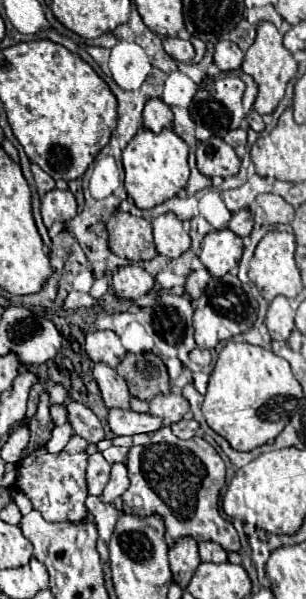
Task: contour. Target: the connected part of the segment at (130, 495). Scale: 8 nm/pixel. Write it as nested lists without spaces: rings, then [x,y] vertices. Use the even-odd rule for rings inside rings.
[[[163,426],[149,436],[147,446],[133,446],[127,456],[131,486],[123,492],[123,502],[139,518],[159,514],[165,522],[165,540],[173,546],[179,538],[191,536],[201,542],[217,542],[225,552],[239,552],[239,536],[217,508],[219,492],[225,484],[225,462],[203,438],[177,438]]]

